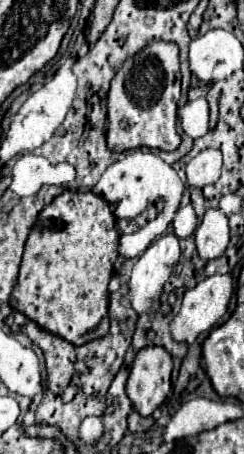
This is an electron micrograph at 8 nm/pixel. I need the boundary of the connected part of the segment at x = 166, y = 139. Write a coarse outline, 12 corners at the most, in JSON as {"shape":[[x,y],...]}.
{"shape":[[151,41],[107,93],[107,147],[175,151],[179,47]]}

